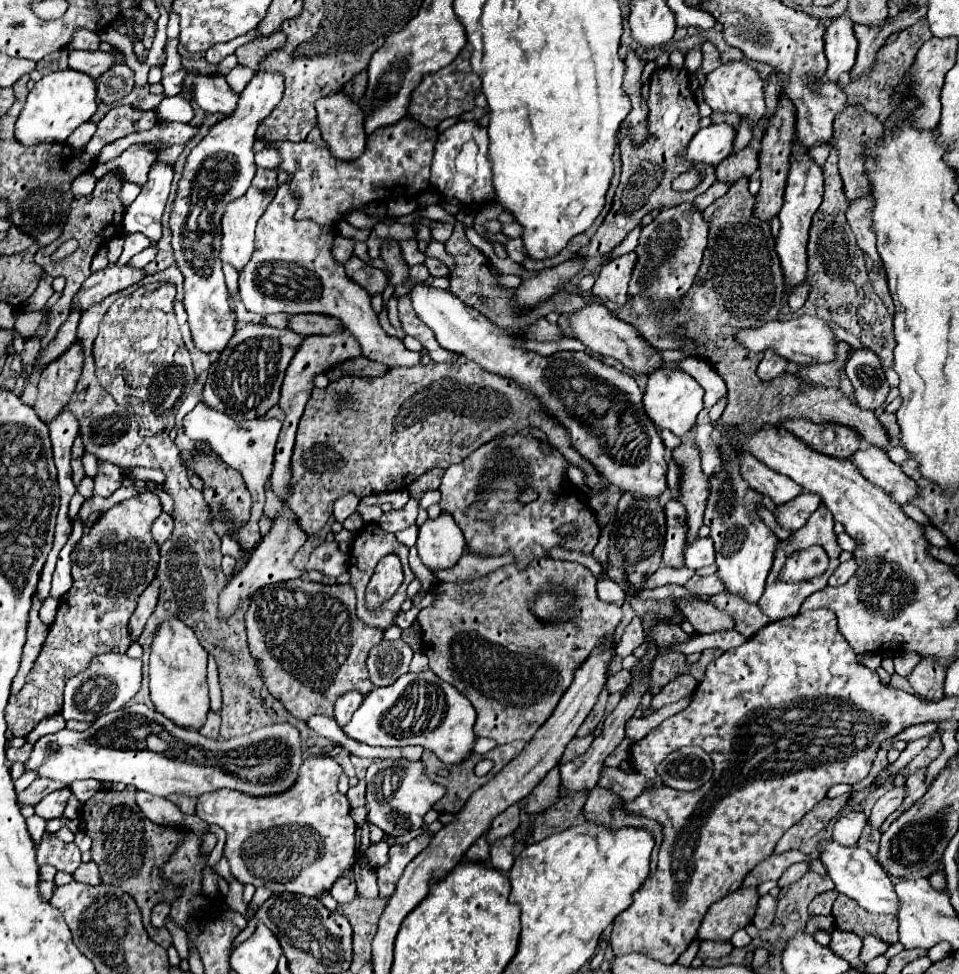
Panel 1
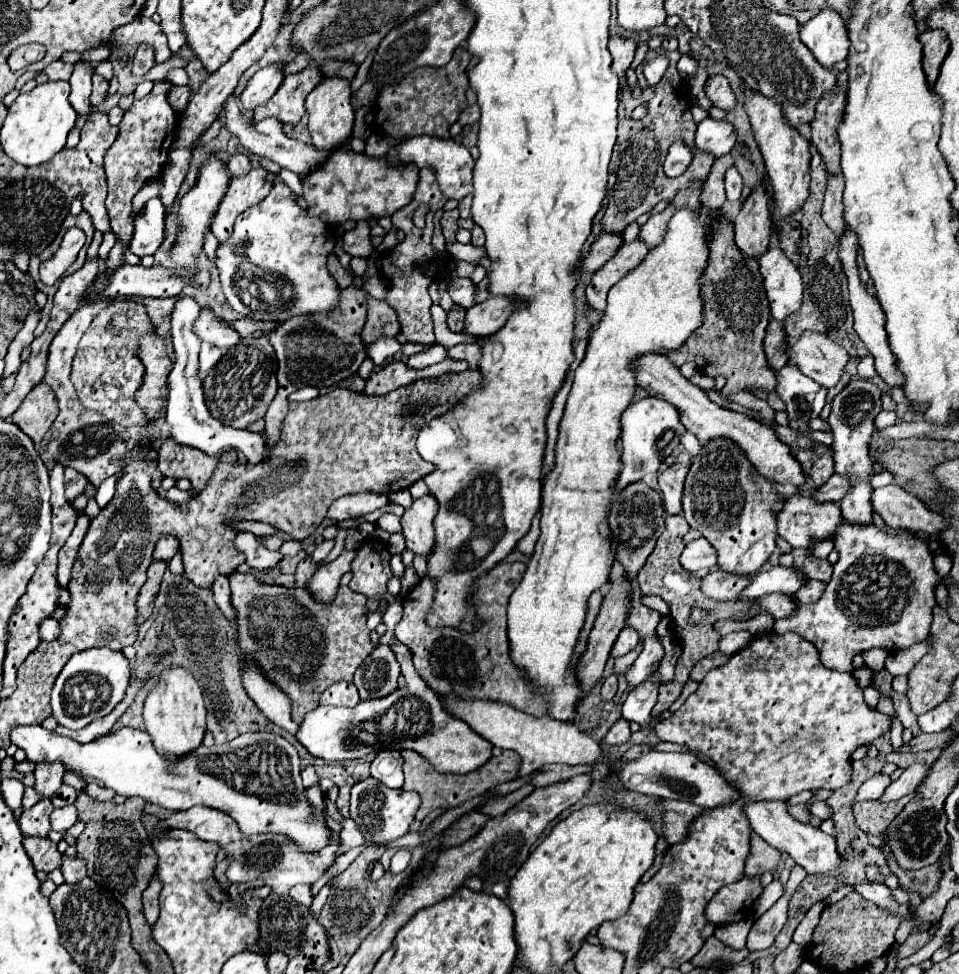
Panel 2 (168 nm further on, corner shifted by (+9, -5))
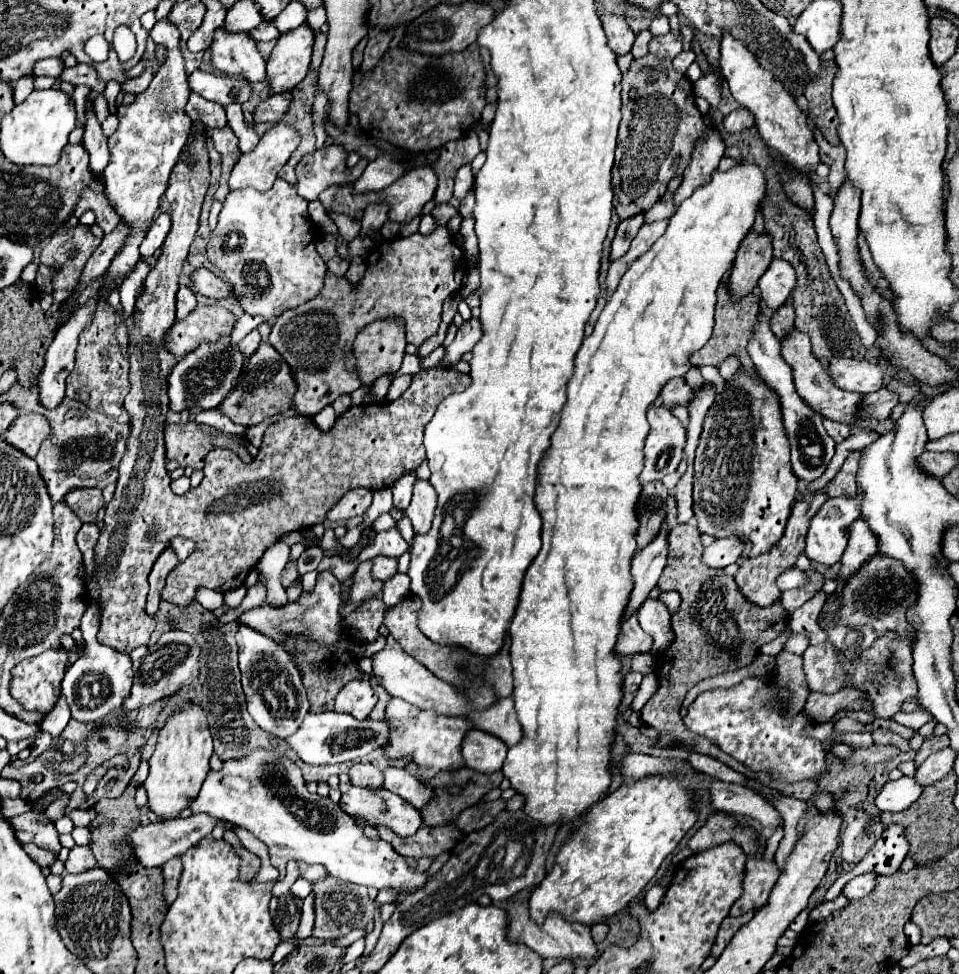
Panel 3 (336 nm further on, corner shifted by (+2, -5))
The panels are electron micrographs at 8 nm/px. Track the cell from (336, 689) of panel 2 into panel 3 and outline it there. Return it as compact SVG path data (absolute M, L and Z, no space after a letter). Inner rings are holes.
M366 678L364 680L352 680L336 696L334 710L336 712L348 712L354 718L362 720L372 712L376 702L378 702L378 698L376 698L376 694L374 694L374 690Z

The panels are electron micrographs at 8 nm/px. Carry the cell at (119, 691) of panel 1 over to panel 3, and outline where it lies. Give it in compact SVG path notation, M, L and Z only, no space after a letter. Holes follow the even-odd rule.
M88 602L86 612L82 614L82 620L80 620L80 630L82 630L86 648L82 650L78 660L66 670L66 676L62 680L62 696L66 698L66 702L72 710L72 718L82 724L94 724L96 720L104 718L112 710L120 708L124 698L128 698L128 694L130 694L132 678L134 678L130 656L98 644L96 635L99 626L98 606L94 602Z

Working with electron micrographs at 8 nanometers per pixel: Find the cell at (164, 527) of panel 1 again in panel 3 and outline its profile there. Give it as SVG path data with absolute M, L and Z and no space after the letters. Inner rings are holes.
M182 536L174 538L174 540L170 542L170 546L172 546L172 550L176 552L176 556L178 556L180 562L186 560L186 558L192 554L192 550L194 550L194 542L188 540L188 538L182 538Z

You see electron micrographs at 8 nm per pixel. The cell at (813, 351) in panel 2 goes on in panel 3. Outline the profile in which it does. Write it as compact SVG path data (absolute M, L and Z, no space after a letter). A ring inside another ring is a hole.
M830 358L826 364L826 372L834 378L836 386L858 394L876 392L882 388L884 382L882 366L870 364L868 360Z

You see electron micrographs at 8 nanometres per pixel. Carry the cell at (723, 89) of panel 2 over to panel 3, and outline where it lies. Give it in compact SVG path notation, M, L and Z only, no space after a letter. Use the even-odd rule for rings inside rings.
M716 74L702 76L700 80L694 82L694 94L706 98L712 108L718 108L722 102L722 82L724 82L722 74L720 78L716 78Z

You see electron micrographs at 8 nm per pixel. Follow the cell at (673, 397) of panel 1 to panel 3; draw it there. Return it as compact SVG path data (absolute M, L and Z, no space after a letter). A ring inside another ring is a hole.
M666 406L648 408L648 422L650 434L644 444L644 470L638 476L642 484L672 474L682 460L686 444L686 428Z

